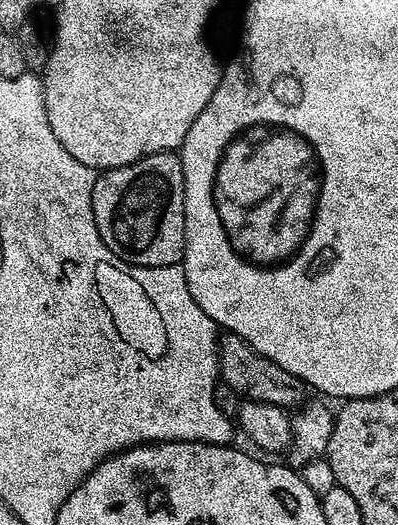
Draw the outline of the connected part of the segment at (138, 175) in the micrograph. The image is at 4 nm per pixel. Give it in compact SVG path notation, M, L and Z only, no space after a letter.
M176 151L156 152L150 156L145 156L142 160L136 160L134 164L119 166L118 168L106 168L97 176L95 186L91 190L91 210L95 214L95 226L99 230L99 238L119 258L123 258L129 264L143 266L144 268L162 268L172 264L180 265L185 259L185 249L187 247L187 221L183 218L183 198L187 195L185 183L183 182L183 166L181 157Z

